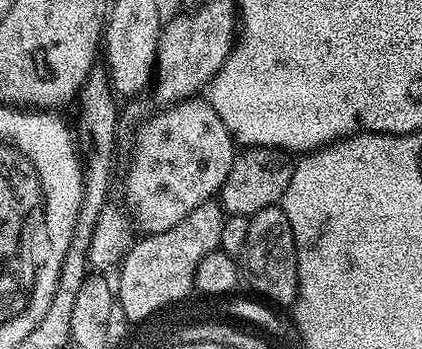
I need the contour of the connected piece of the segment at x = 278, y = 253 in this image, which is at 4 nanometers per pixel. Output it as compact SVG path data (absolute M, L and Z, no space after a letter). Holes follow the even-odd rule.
M280 206L265 208L250 217L248 242L244 253L244 280L251 284L259 297L267 296L271 305L293 305L298 294L296 242L292 226ZM246 260L246 264L245 264Z

